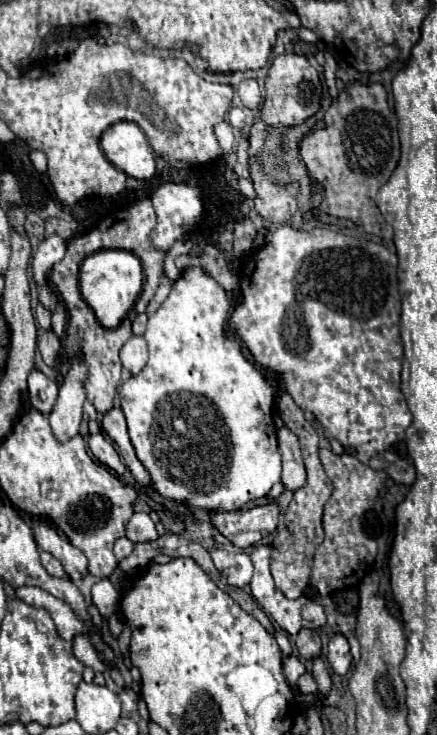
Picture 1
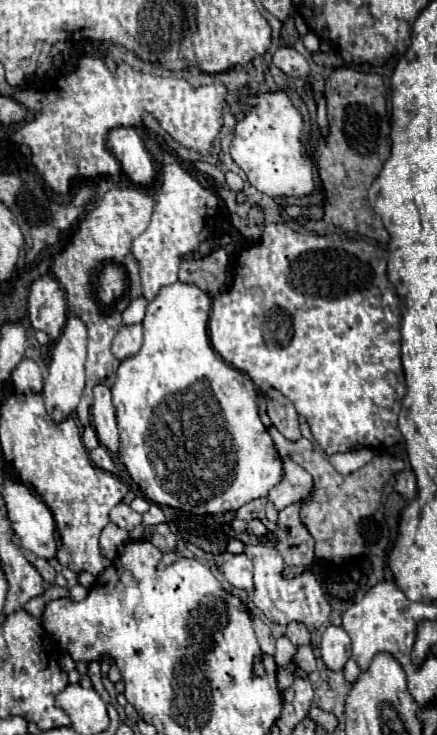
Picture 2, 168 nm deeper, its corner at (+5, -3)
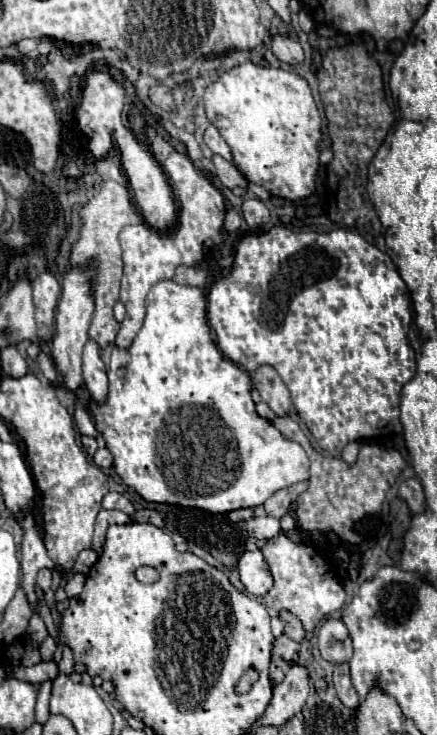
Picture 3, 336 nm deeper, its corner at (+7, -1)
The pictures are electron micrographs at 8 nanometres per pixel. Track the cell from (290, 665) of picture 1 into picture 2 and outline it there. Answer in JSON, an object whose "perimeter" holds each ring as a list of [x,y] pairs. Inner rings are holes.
{"perimeter":[[[287,636],[277,638],[277,652],[275,652],[277,666],[287,666],[289,660],[293,658],[293,654],[295,654],[295,646],[287,640]]]}

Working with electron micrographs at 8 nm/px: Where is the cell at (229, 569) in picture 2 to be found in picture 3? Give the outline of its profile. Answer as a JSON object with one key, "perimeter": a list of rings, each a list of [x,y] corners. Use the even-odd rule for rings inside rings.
{"perimeter":[[[261,550],[245,552],[239,558],[237,570],[239,570],[241,582],[245,584],[247,592],[253,594],[253,596],[263,596],[273,586],[273,576],[271,576],[271,572],[267,568],[267,562],[265,562]]]}

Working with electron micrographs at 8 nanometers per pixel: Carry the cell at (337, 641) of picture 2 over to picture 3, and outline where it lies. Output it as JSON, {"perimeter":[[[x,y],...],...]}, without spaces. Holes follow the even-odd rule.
{"perimeter":[[[329,618],[319,628],[319,652],[327,662],[341,664],[349,662],[353,656],[353,646],[349,638],[349,630],[343,620]]]}

